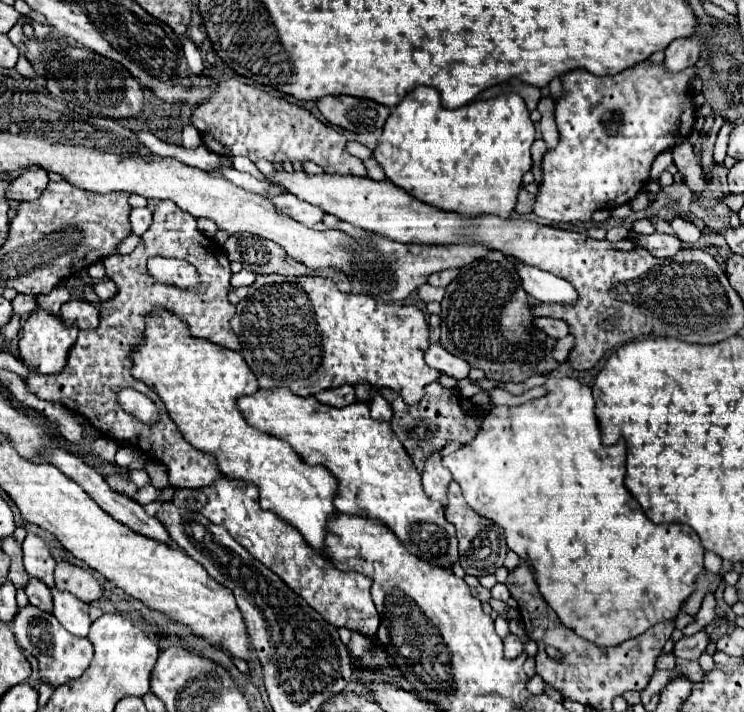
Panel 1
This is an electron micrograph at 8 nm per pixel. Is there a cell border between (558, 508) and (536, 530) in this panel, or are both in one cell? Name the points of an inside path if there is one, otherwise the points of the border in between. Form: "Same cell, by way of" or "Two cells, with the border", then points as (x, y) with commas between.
Same cell, by way of (554, 523)

